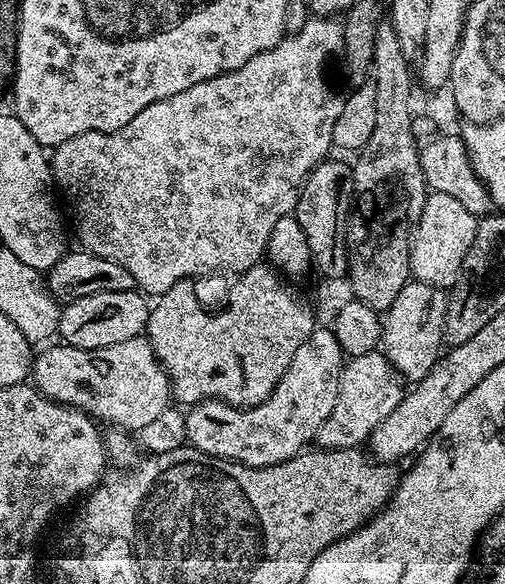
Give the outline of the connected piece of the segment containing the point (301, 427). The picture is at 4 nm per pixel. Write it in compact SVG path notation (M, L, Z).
M314 327L313 332L307 334L307 342L303 342L303 346L295 350L291 366L287 366L273 393L261 404L254 408L236 408L225 400L204 400L202 404L192 405L185 412L188 447L252 468L275 466L287 462L292 456L301 455L316 441L317 431L321 429L323 422L327 422L327 418L331 418L331 410L335 410L335 402L339 399L339 378L346 359L345 351L339 346L339 338L335 338L332 327Z

